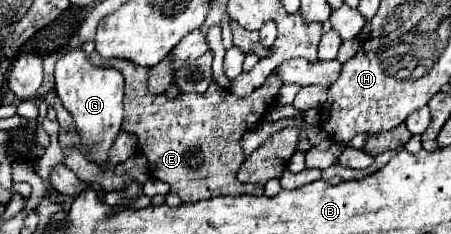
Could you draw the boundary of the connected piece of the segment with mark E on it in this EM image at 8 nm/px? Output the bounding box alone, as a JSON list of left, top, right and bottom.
[91,51,283,203]

